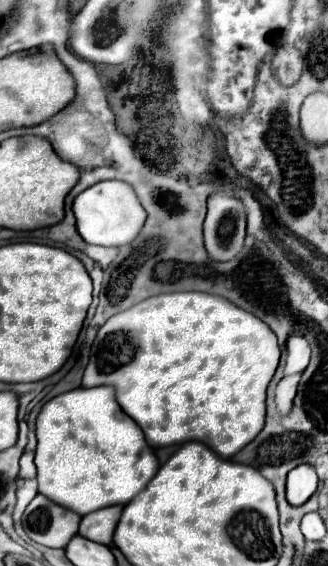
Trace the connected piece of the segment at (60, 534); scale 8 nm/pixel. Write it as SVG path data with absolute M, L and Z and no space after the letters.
M42 494L28 504L22 516L28 538L48 548L64 548L70 538L78 534L80 520L82 518L76 512L54 504Z

